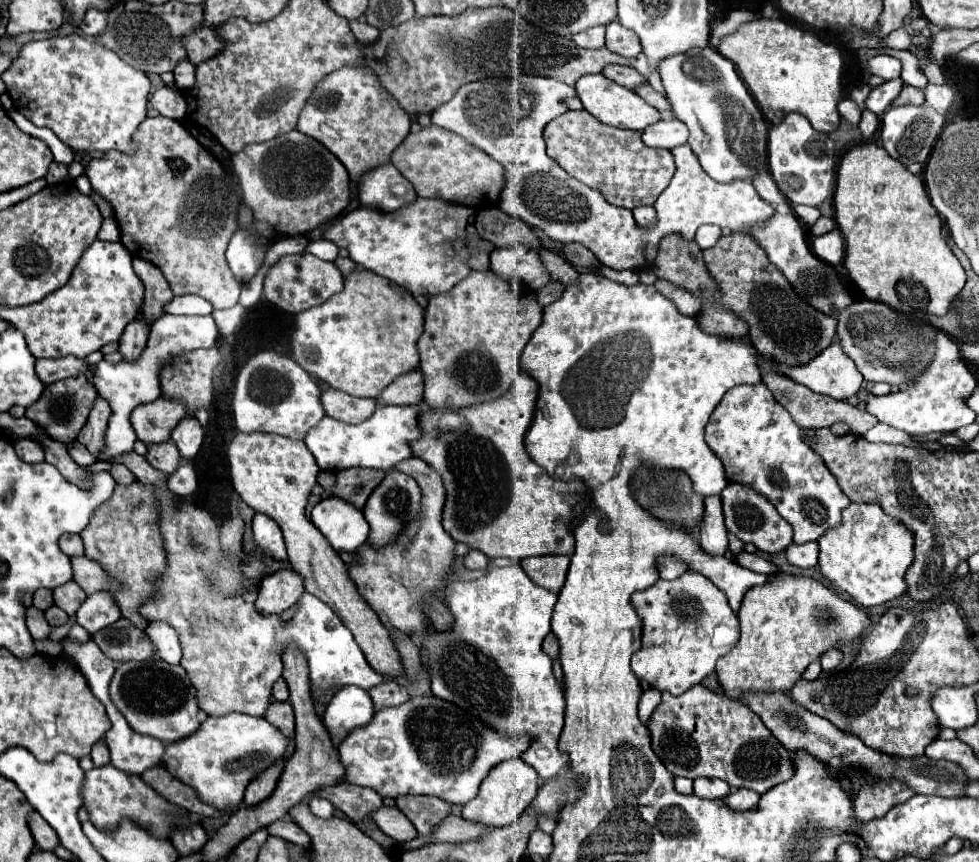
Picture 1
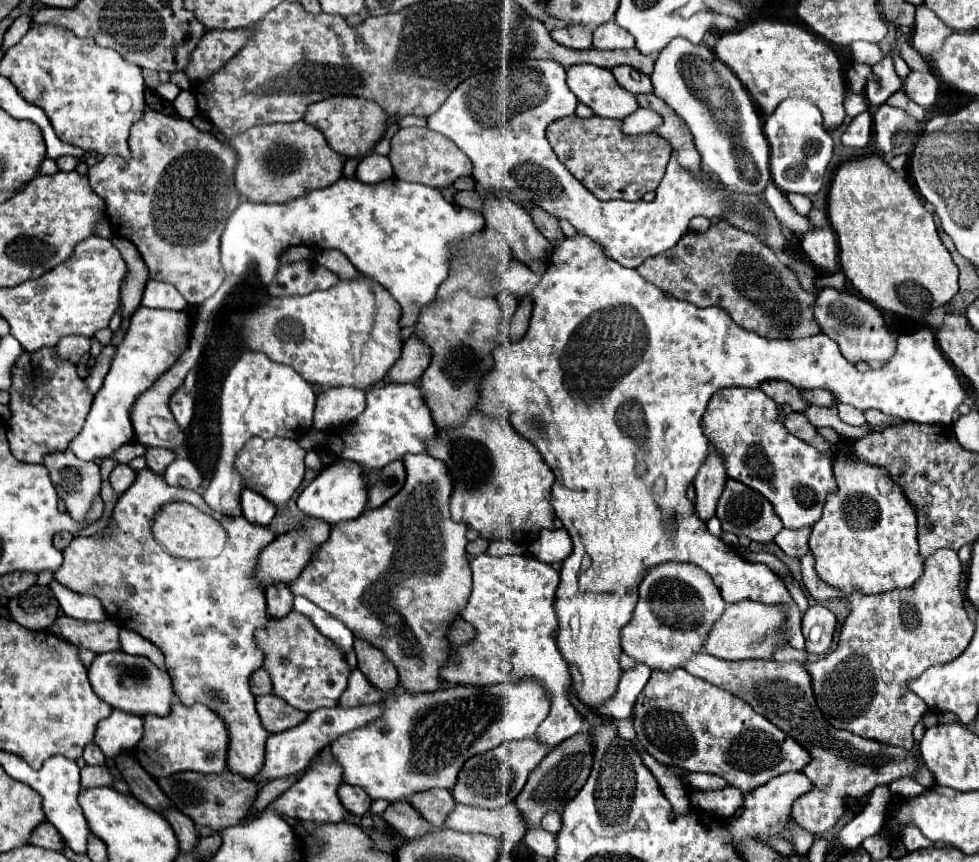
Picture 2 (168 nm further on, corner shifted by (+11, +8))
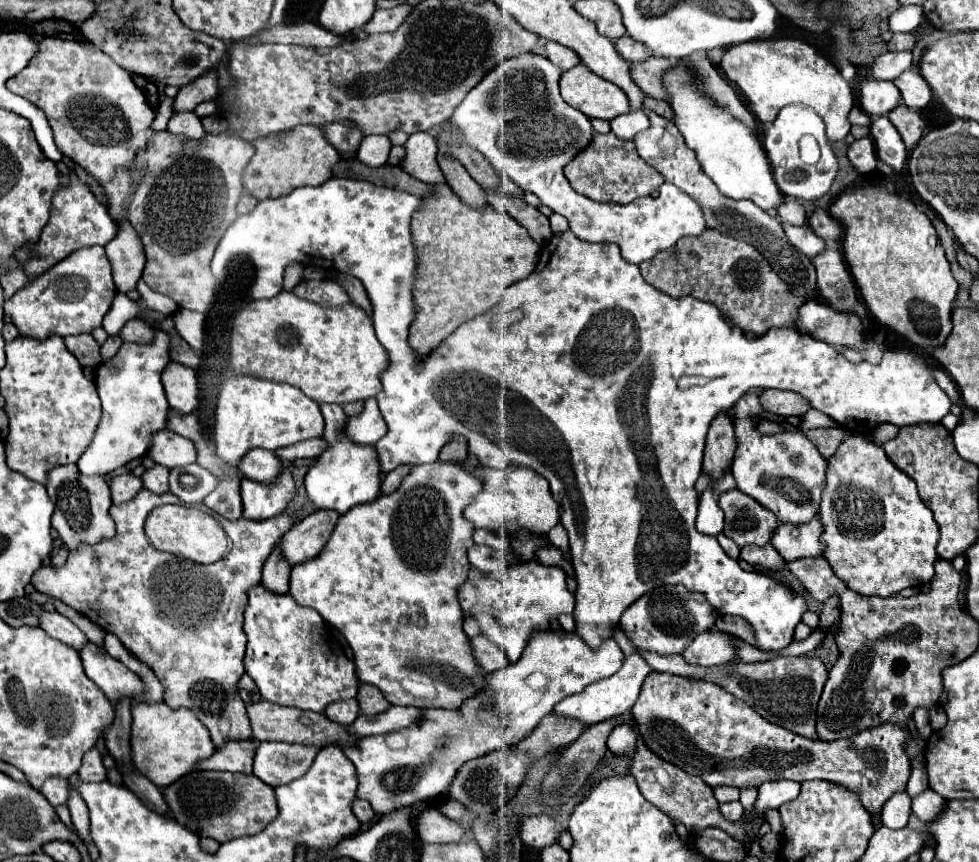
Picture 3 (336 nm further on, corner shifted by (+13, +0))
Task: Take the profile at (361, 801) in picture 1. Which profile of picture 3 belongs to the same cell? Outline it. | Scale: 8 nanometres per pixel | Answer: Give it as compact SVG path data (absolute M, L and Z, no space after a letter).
M356 799L356 801L352 803L352 811L354 811L354 815L358 817L360 823L370 823L372 817L376 815L376 813L372 811L372 807L368 805L368 801L364 801L364 799Z

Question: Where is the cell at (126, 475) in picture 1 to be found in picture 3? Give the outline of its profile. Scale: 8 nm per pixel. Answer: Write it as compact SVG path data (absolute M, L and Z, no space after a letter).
M132 473L116 475L110 481L110 489L112 489L112 503L122 505L126 501L132 501L138 495L138 491L142 489L142 479L138 479Z

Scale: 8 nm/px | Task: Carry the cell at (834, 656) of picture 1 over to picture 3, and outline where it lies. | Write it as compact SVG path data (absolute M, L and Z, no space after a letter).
M832 595L824 601L824 609L820 613L820 627L828 629L838 619L840 619L840 599L838 595Z

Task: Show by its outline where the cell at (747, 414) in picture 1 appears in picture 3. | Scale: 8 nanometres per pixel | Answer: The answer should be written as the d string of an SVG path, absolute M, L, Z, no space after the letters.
M742 395L734 405L734 431L738 449L732 463L738 489L754 497L760 505L770 509L784 523L804 523L818 515L820 495L826 485L826 459L814 443L798 429L776 435L760 435L756 431L758 415L762 413L758 395Z

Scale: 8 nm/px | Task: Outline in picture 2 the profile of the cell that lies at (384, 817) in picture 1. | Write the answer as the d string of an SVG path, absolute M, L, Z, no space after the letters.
M406 801L390 803L382 813L382 819L404 839L422 837L432 829L432 825L428 825L428 821L424 821Z

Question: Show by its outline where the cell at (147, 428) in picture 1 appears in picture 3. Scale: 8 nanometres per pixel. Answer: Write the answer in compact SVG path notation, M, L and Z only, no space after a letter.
M162 429L152 435L152 447L150 447L148 455L154 463L164 465L168 469L184 467L184 465L196 461L194 445L188 439L176 435L168 429Z

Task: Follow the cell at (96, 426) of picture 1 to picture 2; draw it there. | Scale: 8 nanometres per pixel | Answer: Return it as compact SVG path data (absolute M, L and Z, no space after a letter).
M106 345L104 351L98 355L94 367L90 369L88 377L84 379L84 383L86 383L86 387L88 387L88 391L90 391L92 395L96 395L96 393L100 391L102 381L104 381L104 377L106 377L106 373L108 373L108 367L110 367L110 357L112 357L112 355L114 355L114 347L112 347L112 345Z

